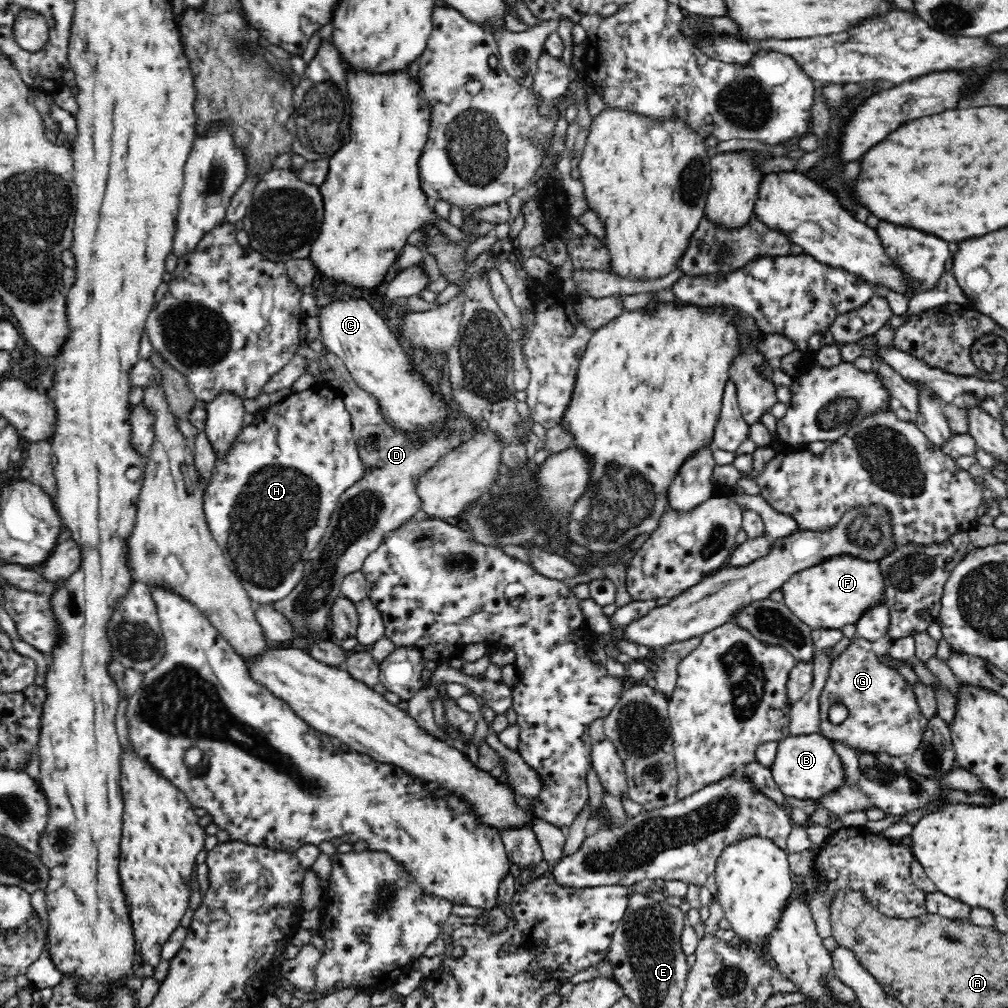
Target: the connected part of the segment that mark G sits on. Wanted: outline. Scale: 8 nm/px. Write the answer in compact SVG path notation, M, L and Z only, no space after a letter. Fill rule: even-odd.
M857 637L831 662L829 674L818 698L820 704L820 734L832 744L842 743L858 753L879 755L886 753L901 758L912 754L921 744L929 720L920 711L912 684L902 674L884 665L872 652L872 644ZM843 704L848 709L848 719L840 726L828 721L829 708Z

